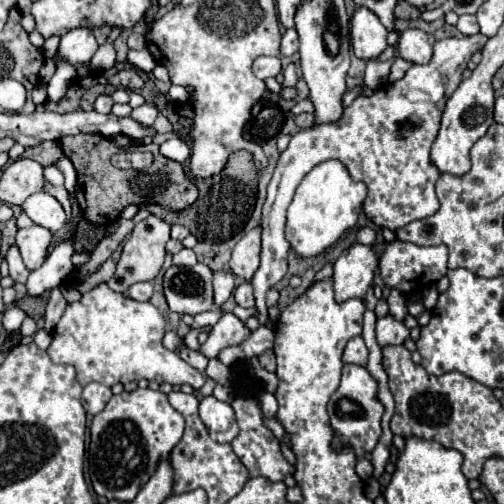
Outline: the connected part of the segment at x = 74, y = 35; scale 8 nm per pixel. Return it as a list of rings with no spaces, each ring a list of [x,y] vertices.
[[[74,28],[68,34],[64,34],[60,38],[60,46],[58,46],[58,60],[64,60],[72,66],[78,64],[86,64],[90,62],[90,58],[96,54],[98,44],[94,40],[92,30],[88,28]]]

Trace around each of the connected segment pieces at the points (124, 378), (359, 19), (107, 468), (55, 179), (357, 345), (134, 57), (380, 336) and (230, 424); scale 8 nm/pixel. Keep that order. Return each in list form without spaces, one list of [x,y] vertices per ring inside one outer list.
[[[98,284],[94,290],[82,294],[78,302],[67,305],[58,328],[53,330],[48,354],[56,364],[74,366],[82,386],[90,382],[114,386],[146,378],[172,386],[190,384],[198,390],[204,384],[204,374],[162,346],[164,326],[164,316],[154,304],[132,300],[130,296],[112,292],[108,284]]]
[[[356,8],[352,16],[352,48],[362,60],[374,60],[388,44],[384,42],[384,26],[368,8]]]
[[[134,390],[134,392],[122,392],[118,396],[112,396],[106,408],[94,416],[90,426],[90,448],[88,448],[88,474],[92,480],[92,488],[98,496],[106,496],[108,500],[118,502],[132,502],[140,488],[152,478],[152,474],[158,468],[158,462],[168,460],[170,450],[178,444],[178,440],[184,434],[184,418],[180,412],[176,412],[168,396],[160,390]]]
[[[48,166],[44,168],[44,180],[50,182],[52,186],[64,186],[64,176],[56,166]]]
[[[356,336],[356,338],[348,340],[348,344],[346,344],[346,348],[344,348],[342,360],[344,360],[346,364],[366,366],[366,362],[368,362],[368,348],[366,348],[362,336]]]
[[[144,48],[144,50],[130,50],[130,52],[128,52],[128,58],[130,58],[130,62],[132,62],[136,68],[140,68],[140,70],[144,70],[144,72],[152,72],[154,66],[156,66],[152,54],[150,54],[146,48]]]
[[[386,314],[384,318],[376,320],[376,340],[382,348],[386,346],[398,346],[410,336],[410,330],[398,322],[394,316]]]
[[[204,396],[200,400],[200,418],[206,424],[210,438],[216,442],[232,442],[238,436],[238,424],[228,402]]]

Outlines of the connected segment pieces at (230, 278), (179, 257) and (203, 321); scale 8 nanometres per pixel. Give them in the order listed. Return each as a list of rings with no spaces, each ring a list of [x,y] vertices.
[[[214,272],[214,304],[222,306],[230,296],[232,290],[236,288],[234,274],[232,272]]]
[[[182,248],[178,254],[174,254],[174,264],[176,266],[194,266],[196,264],[196,254],[190,248]]]
[[[214,308],[214,310],[208,310],[208,312],[196,314],[192,328],[198,328],[198,326],[214,326],[214,324],[222,318],[222,314],[224,314],[224,312],[222,312],[220,308]]]

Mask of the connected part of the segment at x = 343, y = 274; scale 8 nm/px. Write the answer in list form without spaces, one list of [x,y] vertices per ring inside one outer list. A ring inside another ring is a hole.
[[[352,244],[346,254],[340,254],[334,262],[334,292],[336,302],[348,298],[364,298],[366,290],[374,278],[378,266],[378,256],[372,246]]]

